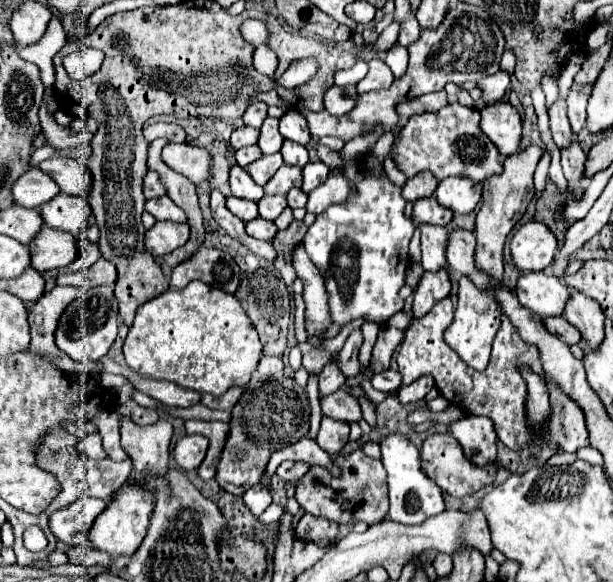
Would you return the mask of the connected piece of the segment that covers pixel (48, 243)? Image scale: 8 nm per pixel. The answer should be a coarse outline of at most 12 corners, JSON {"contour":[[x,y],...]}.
{"contour":[[43,226],[29,244],[37,272],[65,268],[77,258],[69,232]]}

